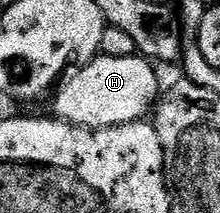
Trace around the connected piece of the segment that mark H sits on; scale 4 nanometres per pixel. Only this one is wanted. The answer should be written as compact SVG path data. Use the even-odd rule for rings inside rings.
M99 55L93 61L81 66L75 77L67 76L57 86L53 94L53 97L55 96L53 116L59 121L70 121L74 125L83 125L89 129L127 125L133 121L143 120L155 108L160 97L158 77L154 74L153 67L155 68L141 55L124 59Z

